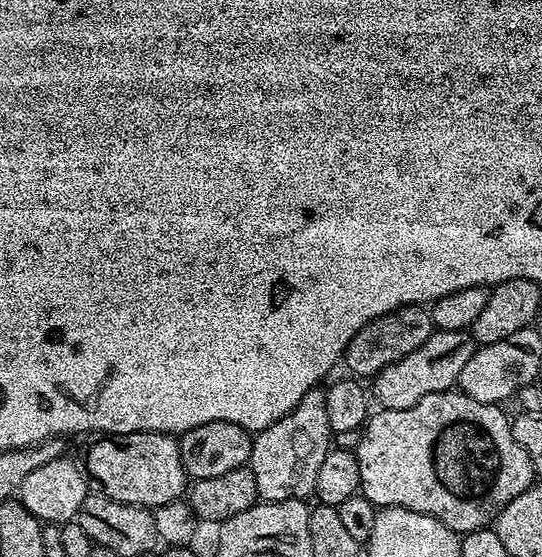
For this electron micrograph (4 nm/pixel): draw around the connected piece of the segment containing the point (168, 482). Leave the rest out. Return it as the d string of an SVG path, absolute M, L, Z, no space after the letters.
M143 431L93 439L96 440L88 447L86 471L93 480L96 478L100 482L99 490L109 499L135 507L155 509L185 494L190 480L182 465L180 441L175 434Z

